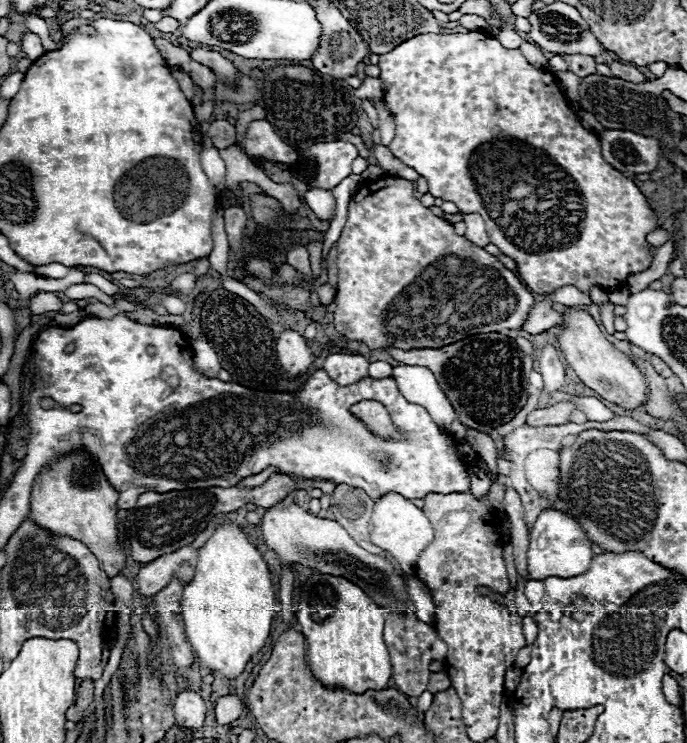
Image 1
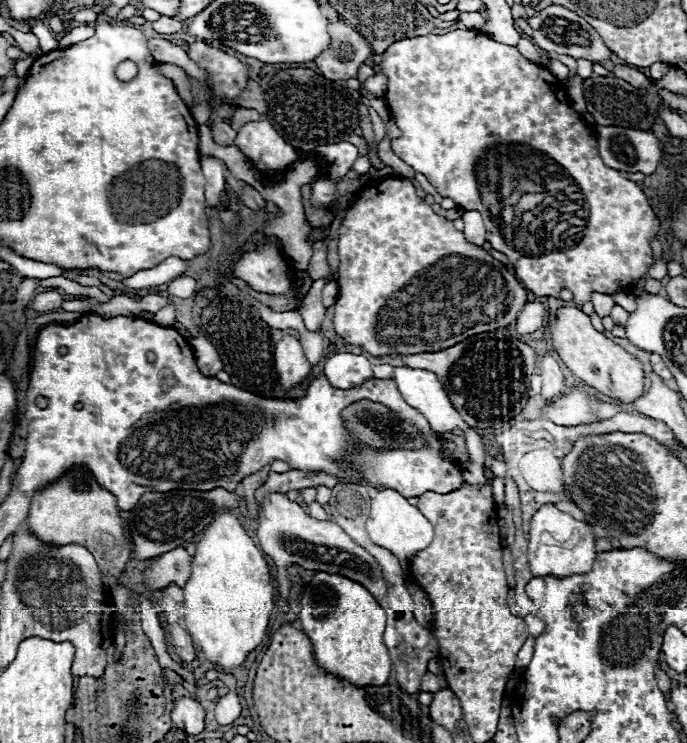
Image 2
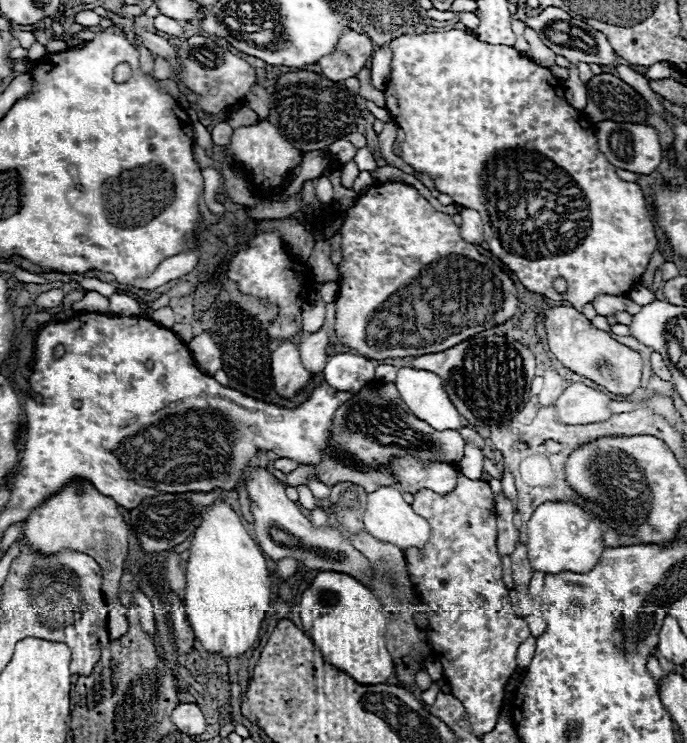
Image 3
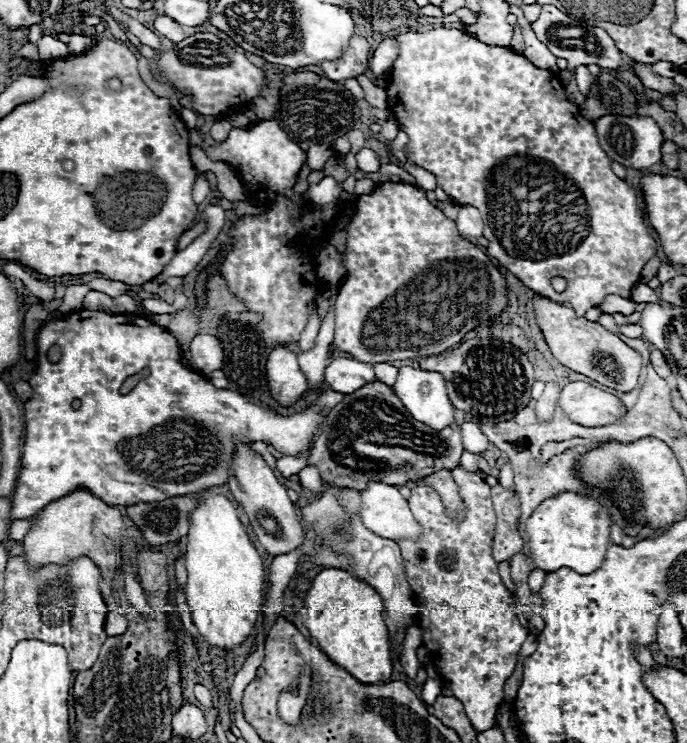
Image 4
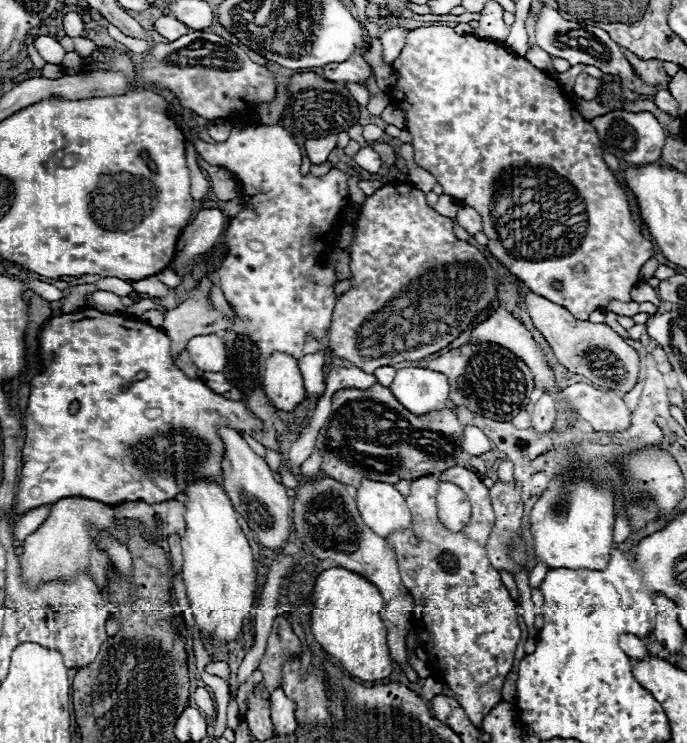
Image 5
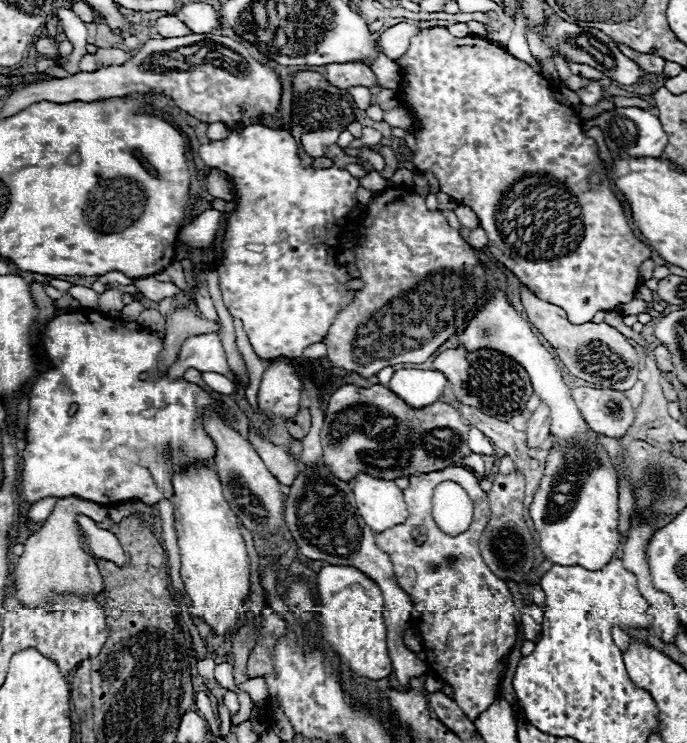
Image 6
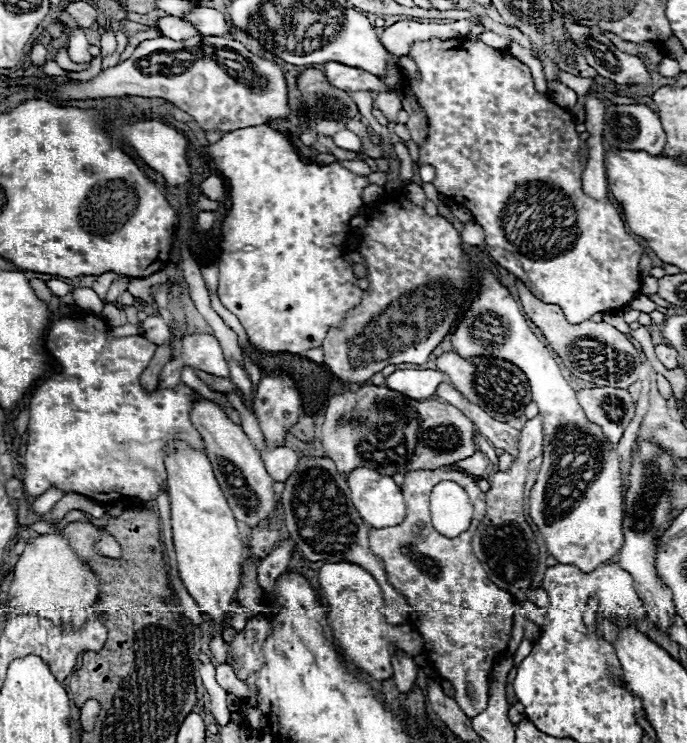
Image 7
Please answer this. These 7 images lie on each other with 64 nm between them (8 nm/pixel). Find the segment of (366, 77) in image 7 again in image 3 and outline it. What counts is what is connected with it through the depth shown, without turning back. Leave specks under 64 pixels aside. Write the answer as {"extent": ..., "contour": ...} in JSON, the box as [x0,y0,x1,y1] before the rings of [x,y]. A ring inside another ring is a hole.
{"extent":[318,30,374,80],"contour":[[[346,30],[334,52],[320,58],[318,64],[322,68],[322,74],[328,78],[328,80],[346,80],[346,78],[352,78],[360,72],[360,68],[366,66],[368,58],[374,54],[374,44],[368,36],[362,36],[354,30]]]}

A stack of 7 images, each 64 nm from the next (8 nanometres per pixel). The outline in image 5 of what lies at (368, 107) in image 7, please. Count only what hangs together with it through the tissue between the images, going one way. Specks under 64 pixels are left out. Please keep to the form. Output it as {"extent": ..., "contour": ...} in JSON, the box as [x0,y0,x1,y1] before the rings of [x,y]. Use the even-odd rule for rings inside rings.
{"extent":[346,82,368,106],"contour":[[[348,82],[346,88],[350,90],[350,94],[356,98],[356,102],[360,106],[366,106],[368,104],[368,90],[362,86],[362,84],[356,84],[356,82]]]}

